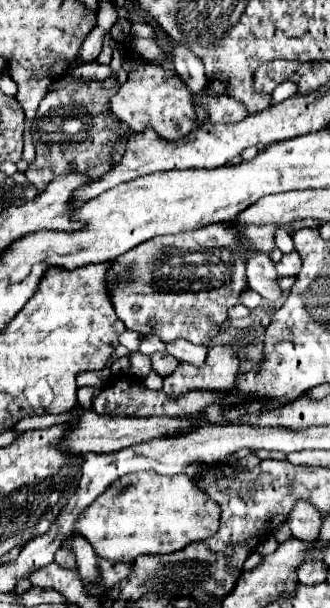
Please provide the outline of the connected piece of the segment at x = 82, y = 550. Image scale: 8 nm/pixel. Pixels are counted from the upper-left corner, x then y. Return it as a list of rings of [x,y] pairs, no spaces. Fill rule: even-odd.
[[[70,536],[66,538],[64,546],[72,548],[76,554],[76,570],[80,576],[88,576],[88,578],[98,578],[98,568],[96,568],[96,554],[92,550],[92,546],[78,538],[78,536]]]

